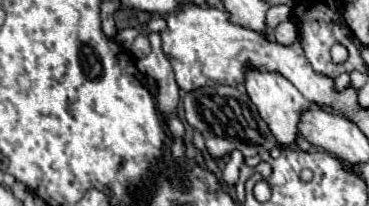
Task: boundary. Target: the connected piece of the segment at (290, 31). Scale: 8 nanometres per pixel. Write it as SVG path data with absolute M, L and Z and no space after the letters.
M282 22L274 28L274 38L278 44L284 44L284 46L290 46L296 42L298 38L298 32L296 32L296 26L292 22Z

